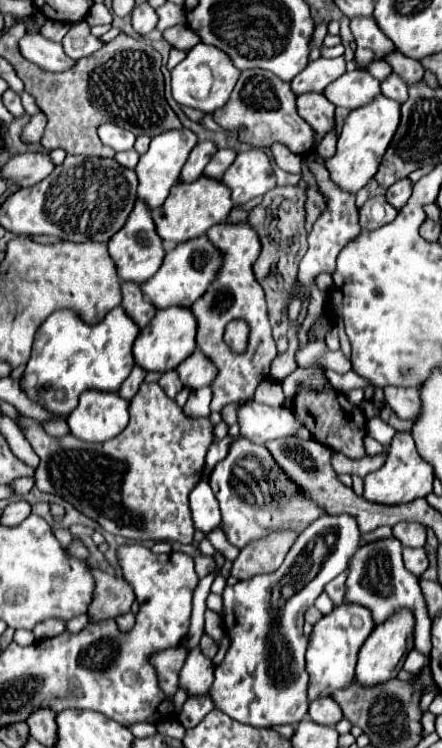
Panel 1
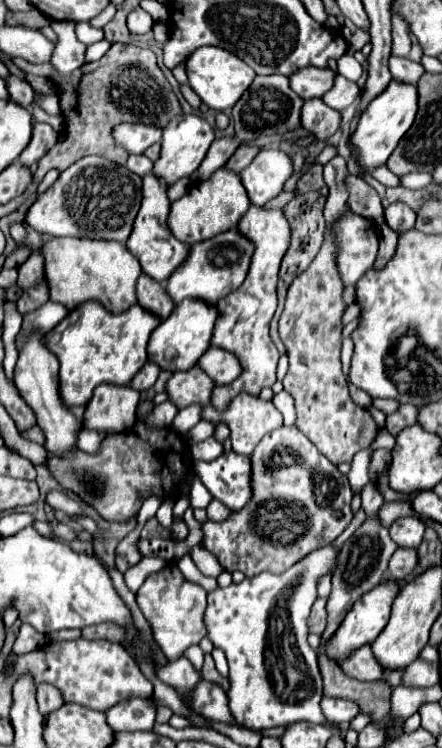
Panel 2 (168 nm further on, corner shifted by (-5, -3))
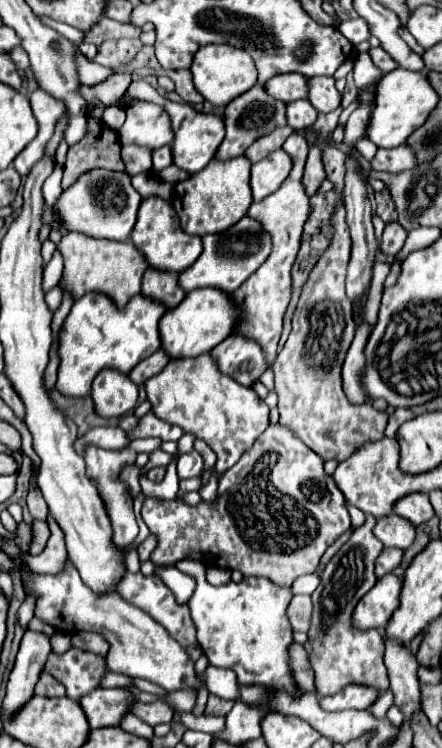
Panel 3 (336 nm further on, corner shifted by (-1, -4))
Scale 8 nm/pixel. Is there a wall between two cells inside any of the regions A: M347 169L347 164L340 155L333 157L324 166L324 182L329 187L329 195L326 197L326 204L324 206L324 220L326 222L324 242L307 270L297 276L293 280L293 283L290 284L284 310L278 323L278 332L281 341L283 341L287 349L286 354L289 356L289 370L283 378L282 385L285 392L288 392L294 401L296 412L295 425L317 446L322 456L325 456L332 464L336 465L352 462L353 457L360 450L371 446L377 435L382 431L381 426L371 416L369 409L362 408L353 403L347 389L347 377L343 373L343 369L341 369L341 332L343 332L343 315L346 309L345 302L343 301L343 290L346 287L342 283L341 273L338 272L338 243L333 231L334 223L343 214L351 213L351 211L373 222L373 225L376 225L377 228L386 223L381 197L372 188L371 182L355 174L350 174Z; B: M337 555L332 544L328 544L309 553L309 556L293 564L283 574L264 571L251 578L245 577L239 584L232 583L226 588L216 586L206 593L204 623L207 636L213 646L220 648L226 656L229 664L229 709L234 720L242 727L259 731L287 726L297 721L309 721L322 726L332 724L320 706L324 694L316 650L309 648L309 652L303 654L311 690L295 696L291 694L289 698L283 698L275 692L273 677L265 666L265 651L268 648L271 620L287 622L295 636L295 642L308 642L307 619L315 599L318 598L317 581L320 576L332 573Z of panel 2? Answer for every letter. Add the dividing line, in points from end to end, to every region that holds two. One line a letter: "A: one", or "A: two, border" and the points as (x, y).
A: two, border (350, 174), (345, 180), (345, 185), (348, 192), (347, 203), (352, 210)
B: one

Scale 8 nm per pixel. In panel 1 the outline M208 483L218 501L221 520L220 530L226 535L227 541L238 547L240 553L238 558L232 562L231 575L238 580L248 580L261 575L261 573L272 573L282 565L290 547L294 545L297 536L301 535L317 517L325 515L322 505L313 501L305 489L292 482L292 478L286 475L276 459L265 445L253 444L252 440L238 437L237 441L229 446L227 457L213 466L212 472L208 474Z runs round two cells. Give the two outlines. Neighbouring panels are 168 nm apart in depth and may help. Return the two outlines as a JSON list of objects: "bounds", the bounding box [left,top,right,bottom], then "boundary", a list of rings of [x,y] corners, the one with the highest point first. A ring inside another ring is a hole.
[{"bounds":[207,437,325,549],"boundary":[[[238,437],[229,446],[227,457],[217,462],[207,475],[220,508],[220,530],[238,549],[268,537],[275,530],[292,530],[299,536],[317,517],[325,515],[322,505],[313,501],[308,492],[293,483],[292,478],[277,465],[269,449],[265,445],[253,444],[252,440]]]},{"bounds":[231,530,297,580],"boundary":[[[275,530],[268,537],[248,543],[232,562],[231,575],[238,580],[248,580],[261,573],[276,571],[296,539],[297,533],[292,530]]]}]

